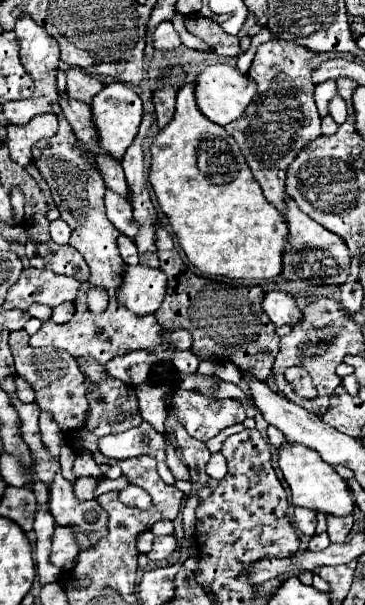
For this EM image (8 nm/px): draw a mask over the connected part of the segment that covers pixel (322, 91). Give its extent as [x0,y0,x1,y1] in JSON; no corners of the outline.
[315,79,337,117]

